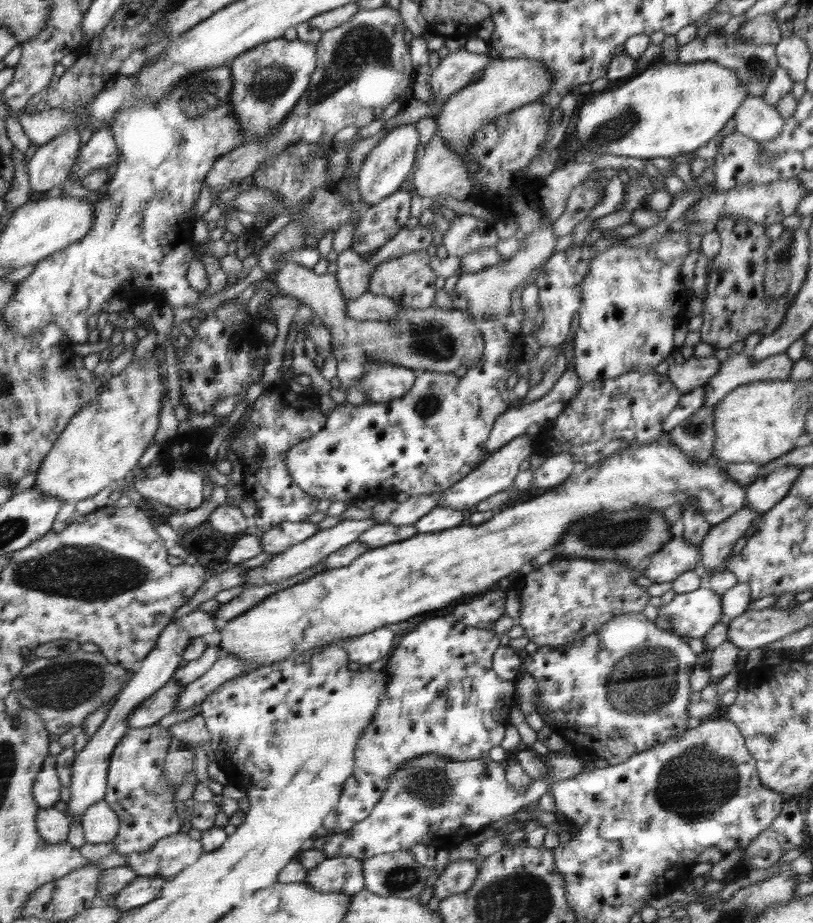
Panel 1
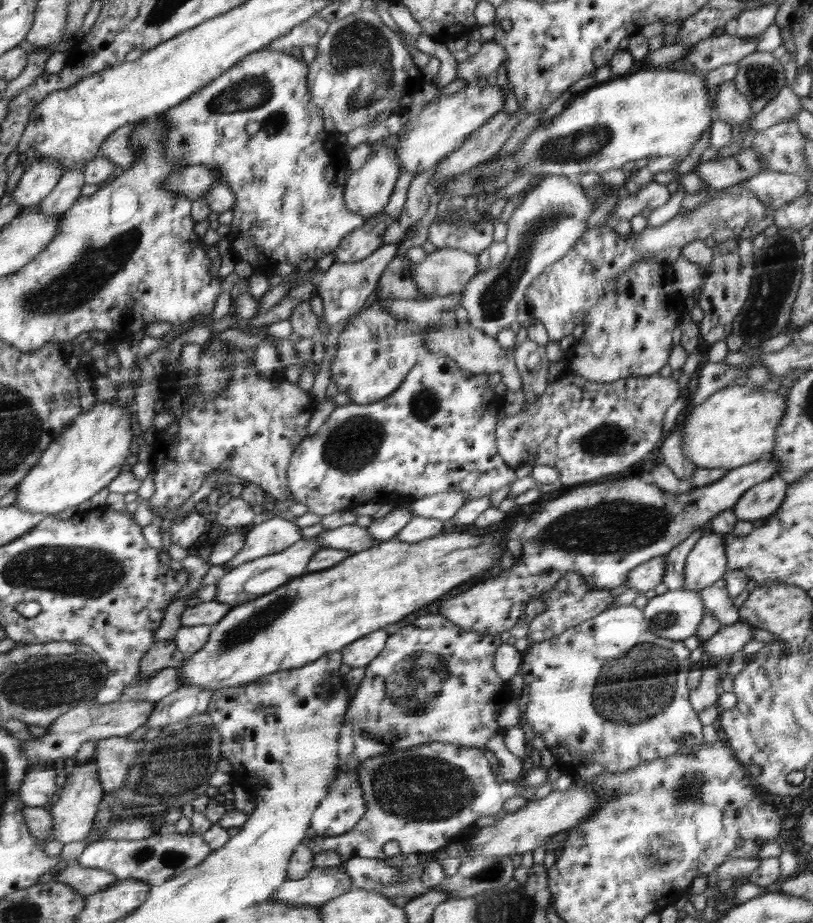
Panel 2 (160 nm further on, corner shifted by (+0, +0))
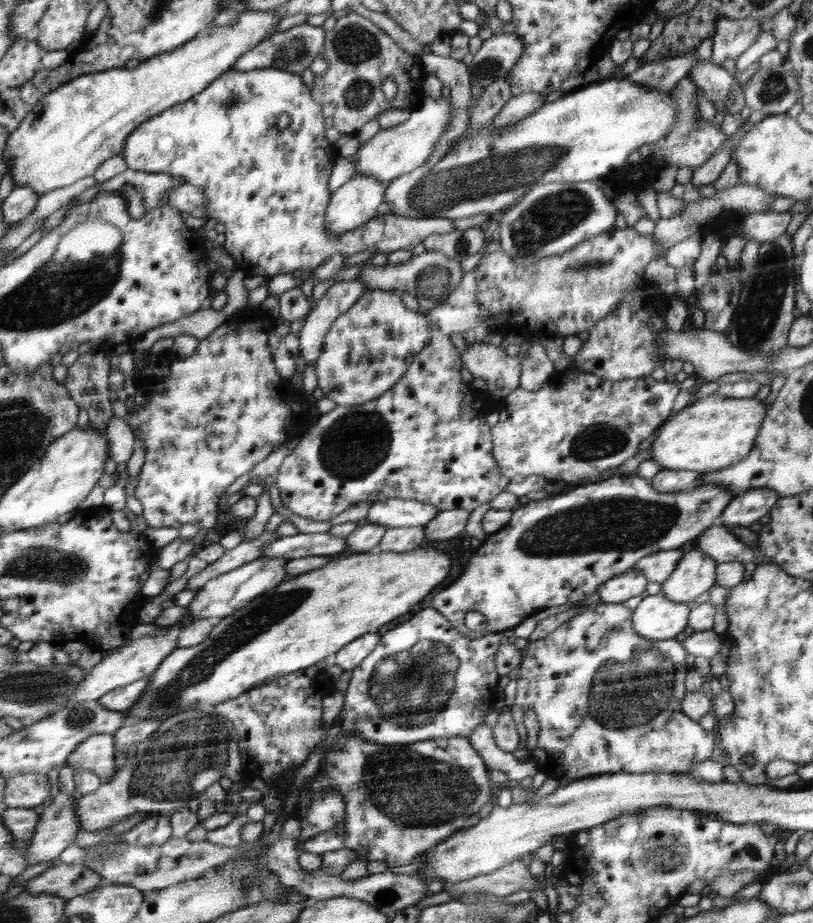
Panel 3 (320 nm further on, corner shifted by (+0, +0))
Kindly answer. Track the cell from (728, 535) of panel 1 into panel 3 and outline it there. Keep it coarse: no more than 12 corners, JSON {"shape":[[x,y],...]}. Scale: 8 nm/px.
{"shape":[[686,550],[661,584],[672,602],[696,602],[715,584],[717,564]]}

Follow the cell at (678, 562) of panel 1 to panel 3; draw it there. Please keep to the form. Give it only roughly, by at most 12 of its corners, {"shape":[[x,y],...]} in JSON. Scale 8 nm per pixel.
{"shape":[[628,570],[596,590],[603,604],[623,603],[646,590],[641,570]]}

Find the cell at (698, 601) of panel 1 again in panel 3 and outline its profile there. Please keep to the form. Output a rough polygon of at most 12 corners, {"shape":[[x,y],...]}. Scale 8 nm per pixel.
{"shape":[[648,595],[635,610],[635,632],[648,640],[686,631],[693,603]]}

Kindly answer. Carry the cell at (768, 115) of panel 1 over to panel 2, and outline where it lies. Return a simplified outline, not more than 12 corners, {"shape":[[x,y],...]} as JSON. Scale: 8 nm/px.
{"shape":[[734,80],[715,91],[716,119],[752,120],[750,103]]}

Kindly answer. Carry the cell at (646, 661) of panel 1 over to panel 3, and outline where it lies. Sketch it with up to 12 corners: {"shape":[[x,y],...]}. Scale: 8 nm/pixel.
{"shape":[[622,603],[529,641],[511,713],[559,784],[689,772],[687,652]]}

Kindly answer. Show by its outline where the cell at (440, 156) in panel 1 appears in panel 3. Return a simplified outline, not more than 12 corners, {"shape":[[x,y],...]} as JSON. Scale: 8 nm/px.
{"shape":[[537,92],[513,96],[490,126],[502,130],[545,103]]}

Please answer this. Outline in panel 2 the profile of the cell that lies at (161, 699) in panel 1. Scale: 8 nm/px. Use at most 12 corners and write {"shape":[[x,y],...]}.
{"shape":[[78,703],[37,739],[29,766],[73,760],[89,740],[127,736],[158,704]]}

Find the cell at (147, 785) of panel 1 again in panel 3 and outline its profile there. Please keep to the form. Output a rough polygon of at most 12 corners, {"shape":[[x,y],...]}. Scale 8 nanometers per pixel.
{"shape":[[92,735],[66,765],[108,782],[116,772],[114,735]]}

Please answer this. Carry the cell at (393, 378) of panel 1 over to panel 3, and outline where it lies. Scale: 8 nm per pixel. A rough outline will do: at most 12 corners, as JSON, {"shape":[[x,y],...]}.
{"shape":[[368,290],[315,363],[337,406],[388,392],[432,340],[400,290]]}

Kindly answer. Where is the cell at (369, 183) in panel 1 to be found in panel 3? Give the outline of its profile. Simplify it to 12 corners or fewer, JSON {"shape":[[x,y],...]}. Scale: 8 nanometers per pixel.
{"shape":[[362,174],[335,190],[327,232],[354,232],[376,216],[386,184]]}

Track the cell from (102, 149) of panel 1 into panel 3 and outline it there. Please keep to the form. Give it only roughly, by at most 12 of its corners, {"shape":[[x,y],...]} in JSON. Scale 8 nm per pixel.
{"shape":[[228,70],[128,169],[201,186],[246,277],[412,250],[450,219],[327,232],[340,155],[299,73]]}

